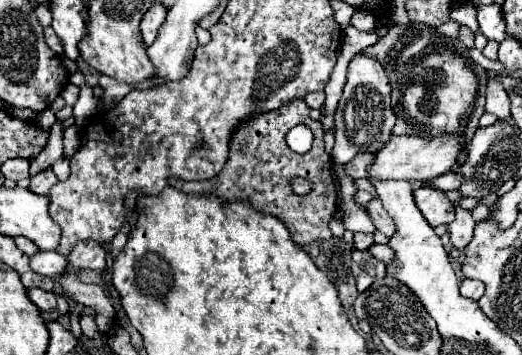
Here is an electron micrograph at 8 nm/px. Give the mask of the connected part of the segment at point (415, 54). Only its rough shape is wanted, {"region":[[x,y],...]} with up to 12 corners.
{"region":[[393,25],[361,55],[393,85],[393,135],[479,127],[481,79],[425,25]]}

